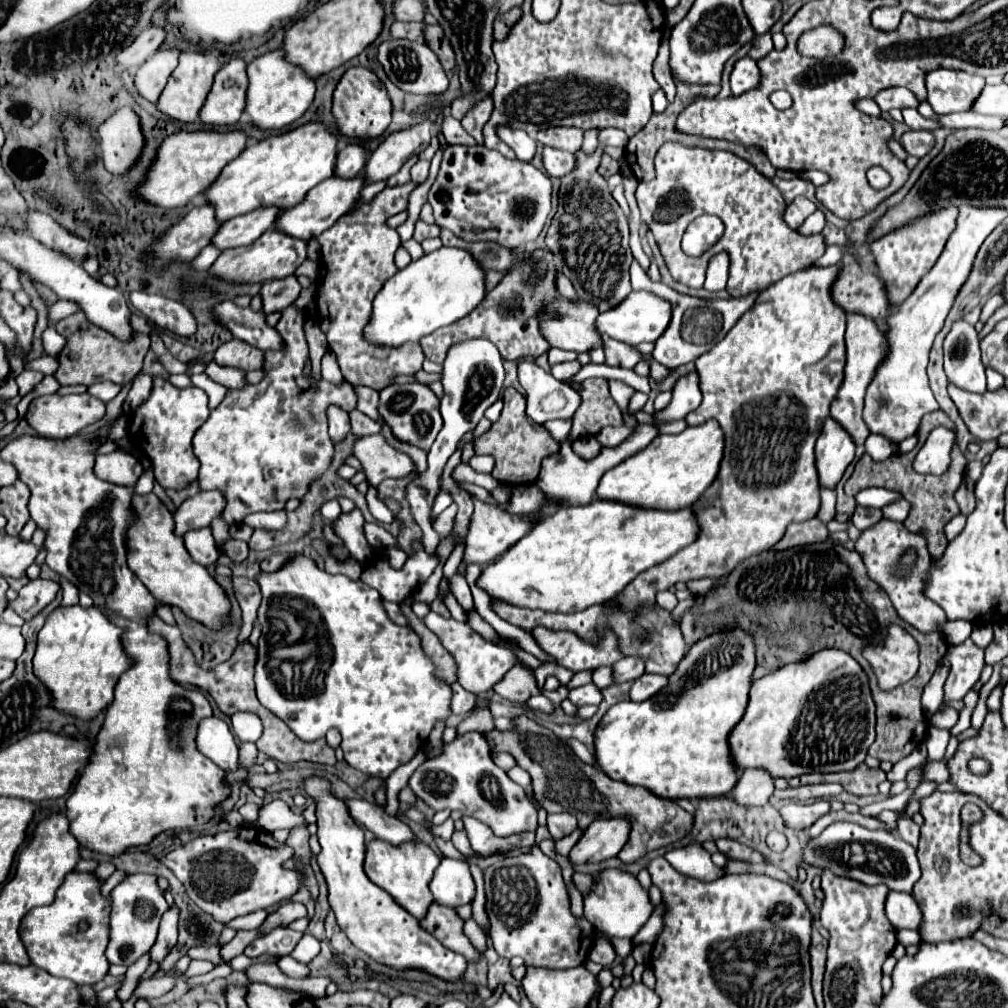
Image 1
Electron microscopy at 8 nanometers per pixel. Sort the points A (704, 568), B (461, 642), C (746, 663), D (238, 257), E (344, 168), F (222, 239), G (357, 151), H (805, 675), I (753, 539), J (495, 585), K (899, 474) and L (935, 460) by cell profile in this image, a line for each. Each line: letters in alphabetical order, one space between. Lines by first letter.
A I
B
C
D
E G
F
H
J
K
L

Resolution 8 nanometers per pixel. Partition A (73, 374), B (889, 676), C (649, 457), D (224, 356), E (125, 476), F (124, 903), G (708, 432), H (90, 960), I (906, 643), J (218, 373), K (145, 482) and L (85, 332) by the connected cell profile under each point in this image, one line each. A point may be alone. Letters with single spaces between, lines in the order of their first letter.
A L
B I
C G
D
E
F
H
J
K

